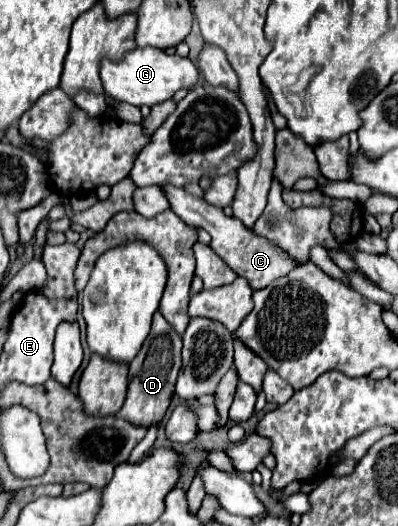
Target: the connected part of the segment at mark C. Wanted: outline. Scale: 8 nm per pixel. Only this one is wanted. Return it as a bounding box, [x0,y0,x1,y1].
[163,185,297,289]

